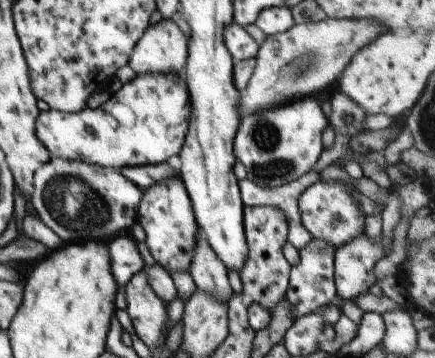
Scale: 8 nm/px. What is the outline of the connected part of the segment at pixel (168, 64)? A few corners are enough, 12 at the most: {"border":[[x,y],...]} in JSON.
{"border":[[175,18],[151,24],[132,49],[137,74],[182,75],[188,39]]}

